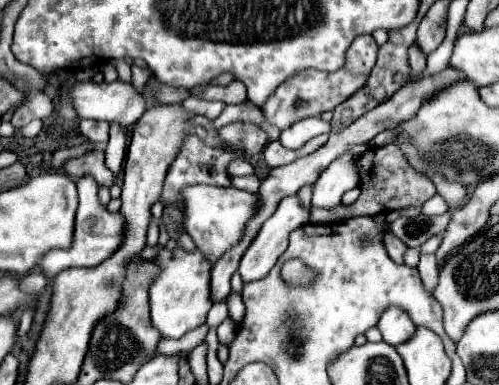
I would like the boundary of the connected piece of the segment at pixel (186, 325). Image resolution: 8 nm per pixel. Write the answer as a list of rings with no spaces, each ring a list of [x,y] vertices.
[[[163,248],[153,262],[161,266],[161,274],[149,288],[151,324],[159,330],[161,338],[181,338],[189,330],[195,330],[201,324],[205,324],[207,312],[213,304],[209,296],[211,264],[203,258],[201,250],[185,252],[181,248],[175,250]]]

